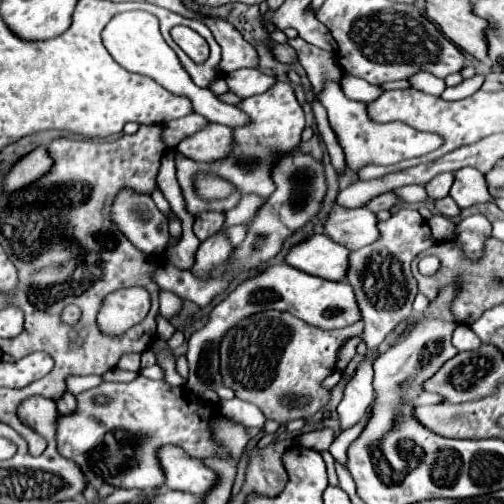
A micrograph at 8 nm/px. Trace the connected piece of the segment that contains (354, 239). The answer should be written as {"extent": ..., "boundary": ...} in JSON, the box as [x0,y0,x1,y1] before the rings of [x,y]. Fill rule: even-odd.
{"extent":[326,205,380,251],"boundary":[[[334,205],[326,221],[326,233],[350,251],[362,249],[380,237],[378,219],[368,207],[344,209]]]}

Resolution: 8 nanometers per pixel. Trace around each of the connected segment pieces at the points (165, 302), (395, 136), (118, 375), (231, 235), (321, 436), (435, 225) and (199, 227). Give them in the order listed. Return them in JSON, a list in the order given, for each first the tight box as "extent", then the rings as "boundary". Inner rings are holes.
[{"extent":[160,291,182,321],"boundary":[[[170,291],[160,293],[160,315],[164,319],[170,321],[180,313],[180,309],[182,309],[182,299],[176,293],[170,293]]]},{"extent":[318,83,442,173],"boundary":[[[326,83],[326,89],[318,97],[328,111],[328,121],[338,137],[338,143],[340,143],[344,155],[346,155],[346,165],[354,173],[358,173],[366,165],[390,165],[390,163],[400,163],[404,159],[422,157],[422,155],[438,149],[438,145],[442,145],[442,139],[438,135],[416,131],[416,129],[408,127],[406,123],[394,121],[394,123],[382,125],[382,123],[372,121],[368,117],[366,103],[348,99],[342,93],[340,85],[336,85],[336,83]]]},{"extent":[102,369,138,382],"boundary":[[[112,369],[110,373],[106,373],[106,375],[102,375],[102,377],[104,377],[104,381],[106,382],[130,382],[138,377],[138,373]]]},{"extent":[227,224,247,247],"boundary":[[[241,224],[227,229],[227,237],[230,239],[233,247],[239,245],[246,237],[247,225]]]},{"extent":[298,429,336,451],"boundary":[[[320,429],[320,431],[312,431],[312,433],[300,435],[298,443],[302,447],[314,449],[314,451],[328,451],[328,447],[332,445],[334,439],[336,439],[336,433],[332,429]]]},{"extent":[428,215,454,241],"boundary":[[[434,215],[428,221],[430,229],[432,229],[432,237],[436,241],[450,241],[450,237],[454,235],[454,225],[444,217],[444,215]]]},{"extent":[193,212,224,242],"boundary":[[[203,212],[195,216],[193,232],[201,242],[204,242],[208,237],[216,235],[222,229],[222,225],[224,225],[224,213]]]}]

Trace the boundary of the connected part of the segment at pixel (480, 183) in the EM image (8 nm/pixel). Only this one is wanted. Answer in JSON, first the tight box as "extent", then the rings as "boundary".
{"extent":[450,167,492,209],"boundary":[[[464,167],[456,171],[456,181],[450,189],[450,197],[456,201],[460,209],[466,209],[478,203],[486,203],[492,199],[488,193],[484,175],[474,167]]]}

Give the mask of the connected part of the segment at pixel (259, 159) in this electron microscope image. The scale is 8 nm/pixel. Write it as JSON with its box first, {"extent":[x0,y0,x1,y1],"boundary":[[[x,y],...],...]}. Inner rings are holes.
{"extent":[176,81,304,215],"boundary":[[[278,81],[270,91],[262,93],[262,95],[248,97],[242,103],[238,103],[238,107],[244,113],[248,113],[252,123],[242,129],[234,129],[236,147],[234,147],[234,153],[230,159],[216,161],[216,163],[196,163],[196,161],[190,161],[188,157],[182,157],[182,153],[176,151],[176,175],[178,175],[180,187],[184,191],[188,211],[192,215],[196,215],[200,211],[230,211],[238,205],[238,201],[244,195],[250,195],[250,193],[260,195],[260,197],[268,197],[274,191],[274,183],[270,181],[272,161],[276,159],[276,155],[280,155],[284,151],[298,149],[300,137],[304,131],[304,111],[300,107],[290,83]],[[200,173],[210,173],[210,175],[218,175],[222,179],[228,179],[236,187],[234,193],[226,199],[216,199],[216,201],[206,201],[202,197],[198,197],[198,193],[192,187],[192,179]]]}

